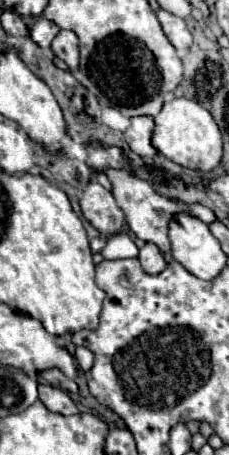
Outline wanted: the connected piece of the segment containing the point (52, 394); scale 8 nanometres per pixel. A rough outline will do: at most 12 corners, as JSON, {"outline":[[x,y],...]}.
{"outline":[[39,386],[39,400],[57,414],[79,414],[71,394]]}

